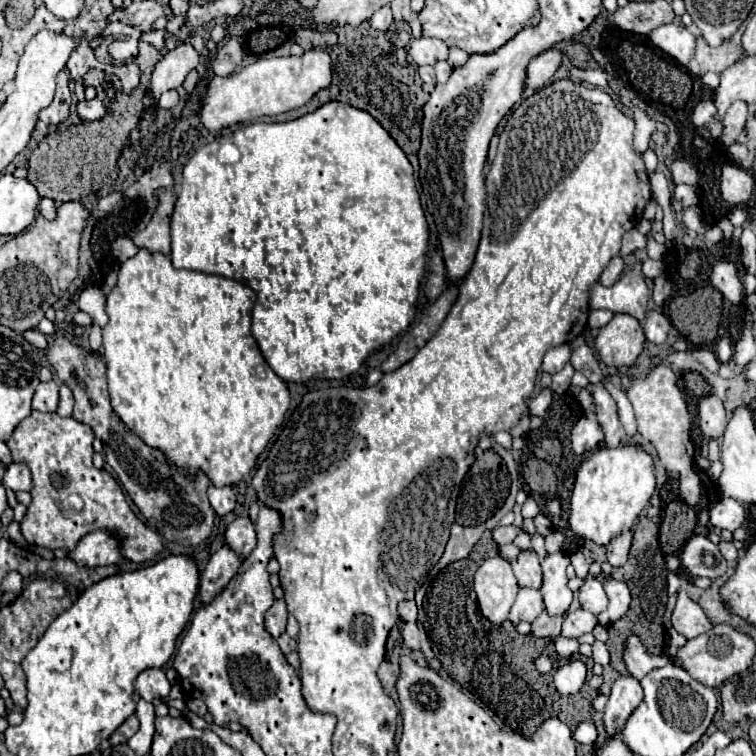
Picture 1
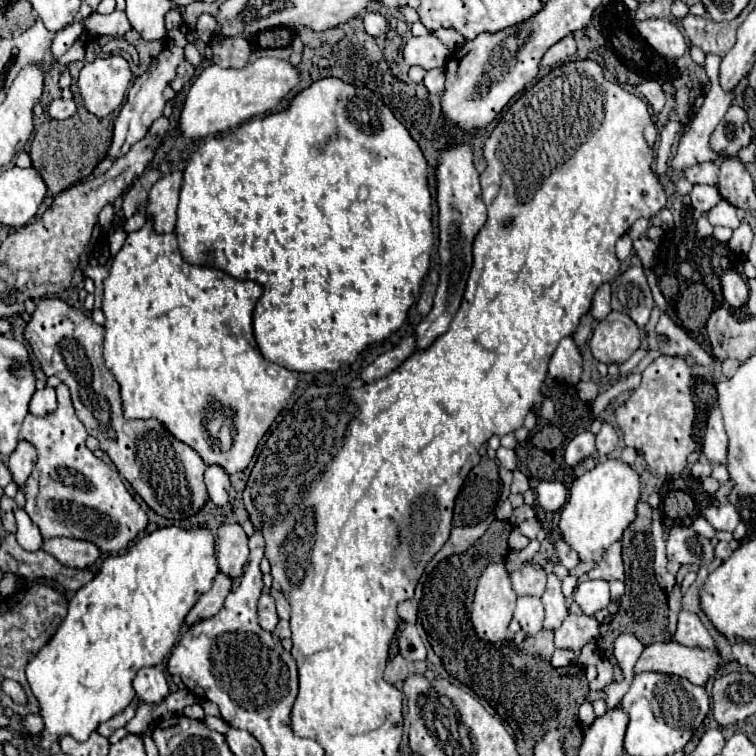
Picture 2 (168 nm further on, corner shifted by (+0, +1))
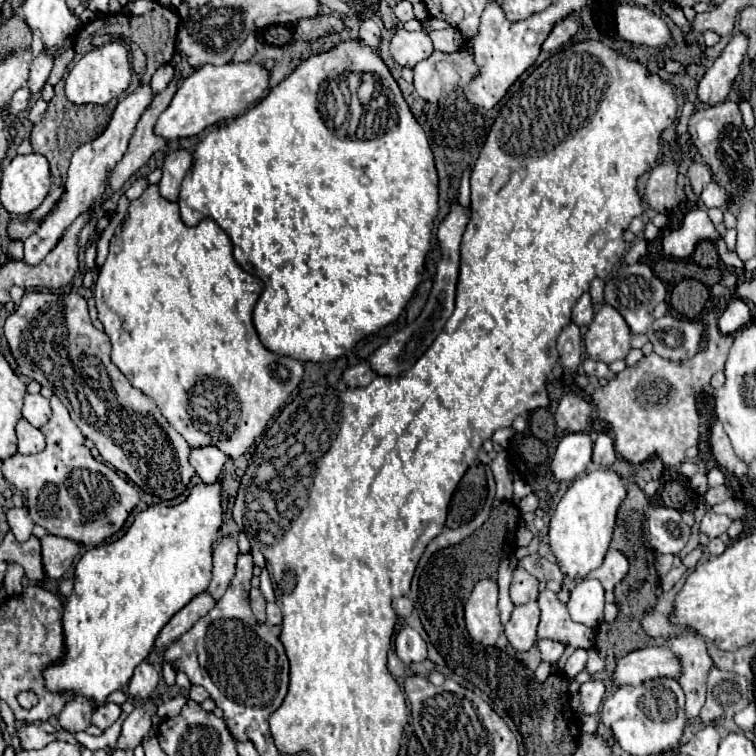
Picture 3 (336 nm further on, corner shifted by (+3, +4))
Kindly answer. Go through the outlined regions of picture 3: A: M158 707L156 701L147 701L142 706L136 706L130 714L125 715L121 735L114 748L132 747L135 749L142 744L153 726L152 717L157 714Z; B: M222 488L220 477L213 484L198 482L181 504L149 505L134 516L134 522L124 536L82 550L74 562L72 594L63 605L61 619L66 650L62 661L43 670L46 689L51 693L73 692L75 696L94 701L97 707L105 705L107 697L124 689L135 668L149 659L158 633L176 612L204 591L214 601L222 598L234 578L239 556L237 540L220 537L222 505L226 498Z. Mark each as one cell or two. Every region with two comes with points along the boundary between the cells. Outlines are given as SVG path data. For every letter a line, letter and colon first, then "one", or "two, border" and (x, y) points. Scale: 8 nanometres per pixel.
A: one
B: two, border (220, 537), (212, 547), (211, 573), (205, 590)

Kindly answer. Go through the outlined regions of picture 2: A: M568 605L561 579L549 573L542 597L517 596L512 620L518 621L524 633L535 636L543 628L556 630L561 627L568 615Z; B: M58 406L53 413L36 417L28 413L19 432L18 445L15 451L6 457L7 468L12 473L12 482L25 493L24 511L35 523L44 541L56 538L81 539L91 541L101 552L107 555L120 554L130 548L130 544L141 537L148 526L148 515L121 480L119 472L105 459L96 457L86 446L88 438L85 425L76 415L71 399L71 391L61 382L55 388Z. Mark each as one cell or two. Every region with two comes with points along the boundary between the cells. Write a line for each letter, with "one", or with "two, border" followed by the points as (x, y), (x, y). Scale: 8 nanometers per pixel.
A: two, border (540, 597), (543, 606), (544, 627)
B: two, border (20, 440), (26, 440), (36, 452), (36, 461), (22, 488)

